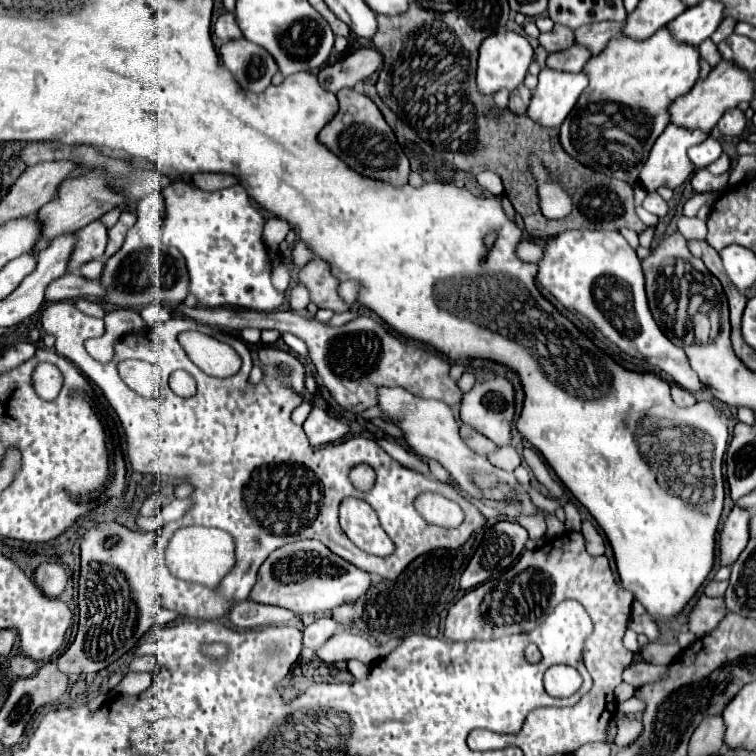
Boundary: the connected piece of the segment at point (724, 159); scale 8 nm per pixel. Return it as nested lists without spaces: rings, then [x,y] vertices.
[[[725,152],[719,156],[719,160],[715,160],[713,164],[707,166],[707,170],[709,170],[711,174],[723,174],[723,172],[727,172],[729,168],[731,168],[731,158],[729,158]]]

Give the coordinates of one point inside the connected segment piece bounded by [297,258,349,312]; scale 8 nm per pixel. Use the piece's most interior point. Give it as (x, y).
(315, 275)

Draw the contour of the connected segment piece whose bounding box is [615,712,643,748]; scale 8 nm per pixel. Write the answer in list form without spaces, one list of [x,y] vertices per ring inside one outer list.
[[[617,712],[617,716],[619,716],[619,730],[617,730],[615,744],[617,744],[619,748],[623,748],[623,746],[631,744],[631,742],[639,736],[639,730],[643,730],[643,728],[641,728],[641,722],[635,720],[635,718],[627,718],[627,716],[621,714],[621,712]]]

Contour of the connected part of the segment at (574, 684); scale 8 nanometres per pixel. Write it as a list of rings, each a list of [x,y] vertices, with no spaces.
[[[551,666],[545,672],[545,690],[547,690],[547,694],[557,696],[557,698],[571,696],[573,692],[579,690],[581,682],[583,680],[581,680],[579,672],[571,666]]]

